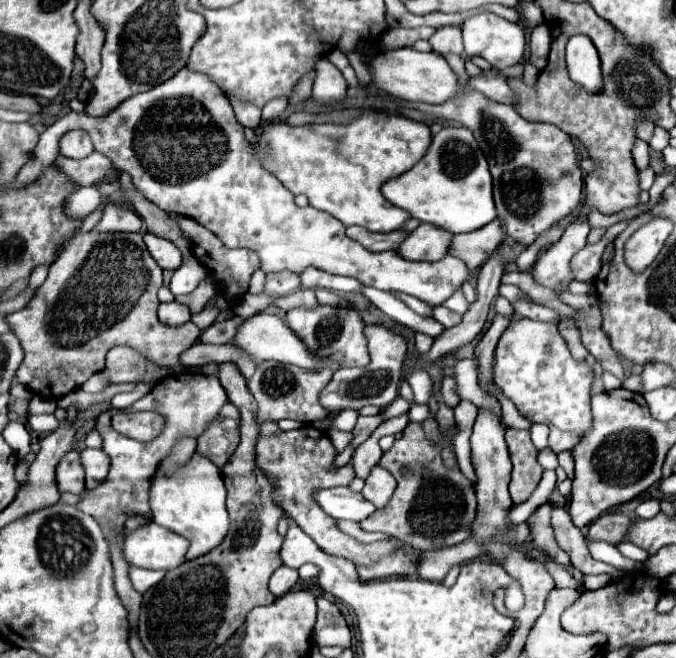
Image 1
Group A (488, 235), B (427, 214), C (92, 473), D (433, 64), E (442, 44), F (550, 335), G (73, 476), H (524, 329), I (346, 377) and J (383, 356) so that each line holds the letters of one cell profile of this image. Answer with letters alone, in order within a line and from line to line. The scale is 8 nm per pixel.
A
B
C
D
E
F H
G
I J

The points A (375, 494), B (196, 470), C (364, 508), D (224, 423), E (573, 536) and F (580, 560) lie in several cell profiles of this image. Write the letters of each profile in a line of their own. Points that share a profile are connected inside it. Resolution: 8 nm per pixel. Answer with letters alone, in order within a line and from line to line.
A
B
C
D
E F

